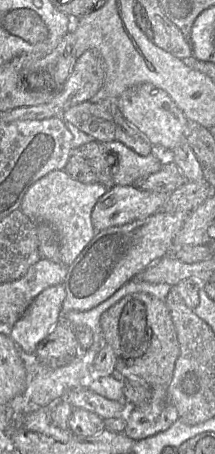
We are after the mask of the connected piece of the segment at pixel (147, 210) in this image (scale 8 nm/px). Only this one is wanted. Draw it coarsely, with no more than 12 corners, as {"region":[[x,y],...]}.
{"region":[[113,185],[95,204],[96,232],[145,219],[169,194]]}

